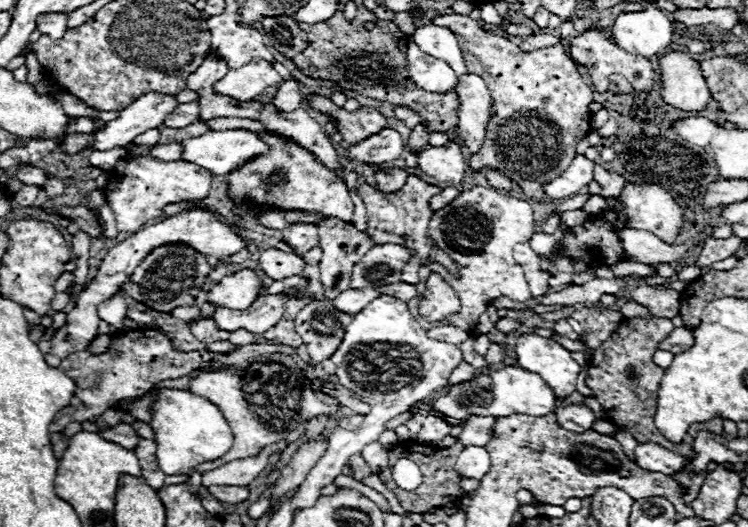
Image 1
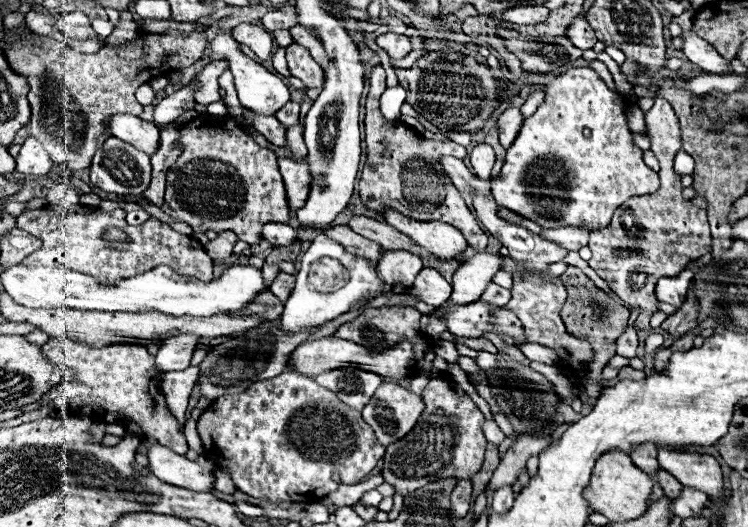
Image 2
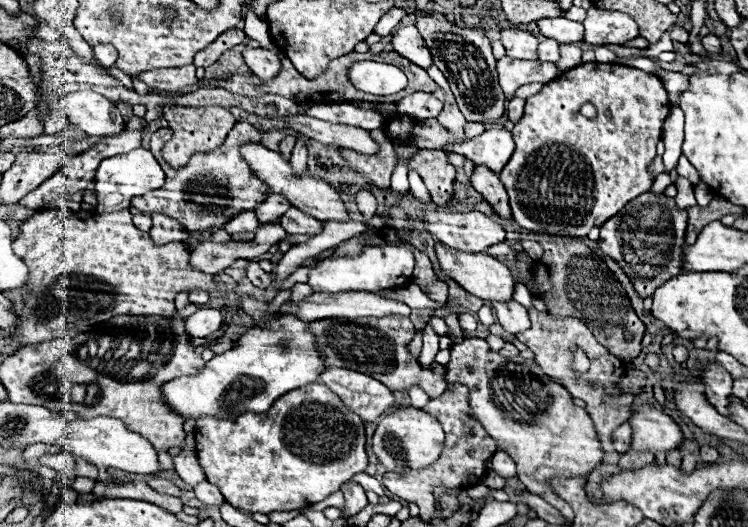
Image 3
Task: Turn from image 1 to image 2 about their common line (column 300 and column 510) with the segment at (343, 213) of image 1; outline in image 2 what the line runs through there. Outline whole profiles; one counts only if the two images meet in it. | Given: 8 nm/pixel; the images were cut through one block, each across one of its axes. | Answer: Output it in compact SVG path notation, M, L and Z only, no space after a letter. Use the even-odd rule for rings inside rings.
M582 66L582 68L570 68L566 74L558 76L558 78L552 78L548 84L546 84L546 98L544 102L538 106L536 114L526 118L524 124L522 124L522 130L516 138L516 142L508 148L506 152L506 162L502 166L502 172L492 178L492 196L494 200L502 206L502 208L508 208L528 220L534 220L538 222L542 228L560 228L560 226L568 226L568 224L574 224L574 226L584 226L588 230L596 230L596 228L606 228L614 210L624 204L624 200L628 198L634 198L634 196L646 196L646 194L654 194L660 186L660 180L658 180L658 174L654 170L650 170L644 160L642 160L642 152L640 148L636 148L632 144L632 134L628 130L628 124L626 124L626 116L624 116L624 110L626 110L626 100L620 98L618 94L614 94L612 90L608 90L608 86L604 84L604 80L588 66ZM584 130L590 130L592 134L590 136L584 136Z

